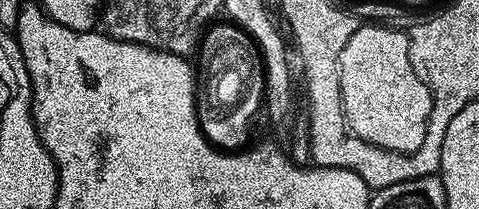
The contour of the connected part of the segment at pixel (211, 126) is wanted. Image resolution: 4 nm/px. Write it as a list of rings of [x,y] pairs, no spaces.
[[[231,22],[213,23],[205,29],[197,47],[196,116],[212,144],[225,151],[243,149],[248,143],[252,118],[263,105],[264,63],[252,37]]]

